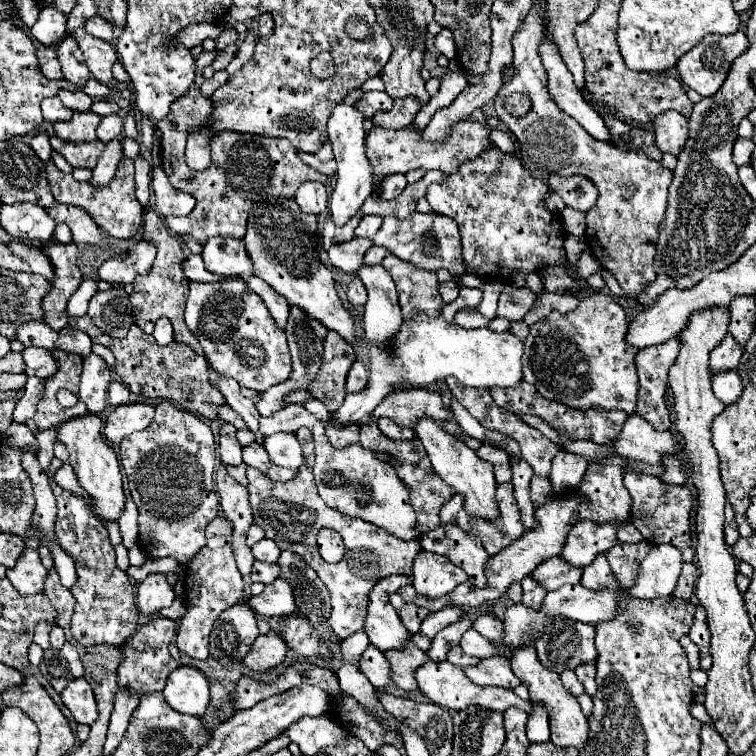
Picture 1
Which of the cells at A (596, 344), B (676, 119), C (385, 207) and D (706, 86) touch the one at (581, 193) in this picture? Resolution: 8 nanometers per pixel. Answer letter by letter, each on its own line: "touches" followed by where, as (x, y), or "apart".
A: apart
B: apart
C: apart
D: apart

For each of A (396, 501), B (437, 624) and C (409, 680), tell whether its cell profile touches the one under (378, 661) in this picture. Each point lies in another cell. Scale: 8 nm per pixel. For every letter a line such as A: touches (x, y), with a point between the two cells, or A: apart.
A: apart
B: apart
C: touches (389, 666)

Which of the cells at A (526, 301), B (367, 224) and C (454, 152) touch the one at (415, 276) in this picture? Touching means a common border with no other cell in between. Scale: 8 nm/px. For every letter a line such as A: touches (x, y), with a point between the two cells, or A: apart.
A: apart
B: apart
C: apart

